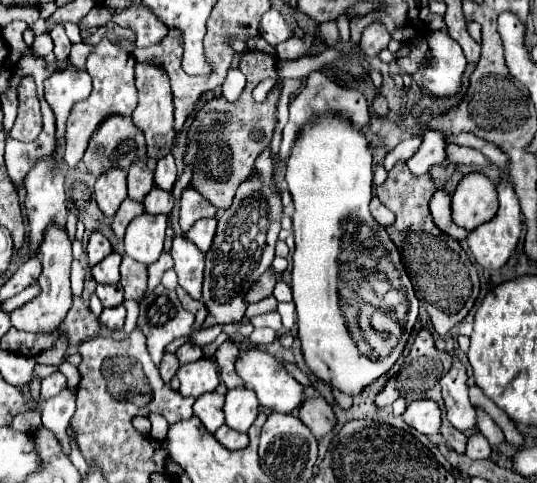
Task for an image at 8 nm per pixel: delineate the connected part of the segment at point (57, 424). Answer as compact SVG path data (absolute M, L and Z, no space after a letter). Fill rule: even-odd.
M63 389L59 395L51 399L33 401L31 411L41 413L42 424L53 431L57 439L61 441L65 453L69 455L71 447L66 430L75 413L75 393L71 389Z

